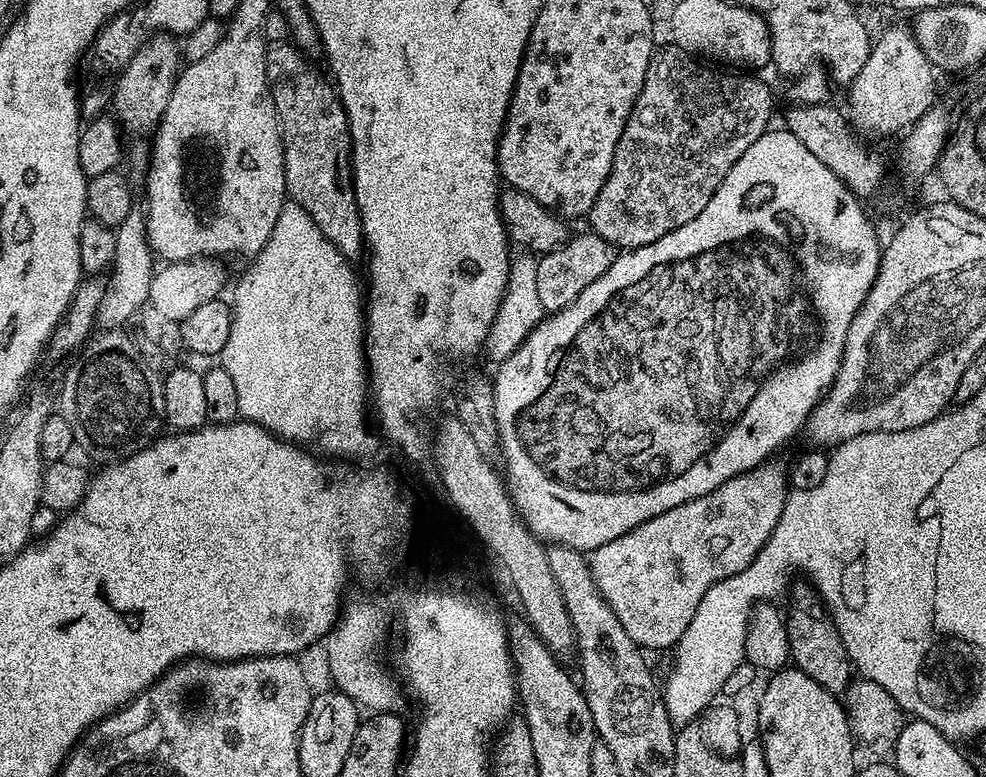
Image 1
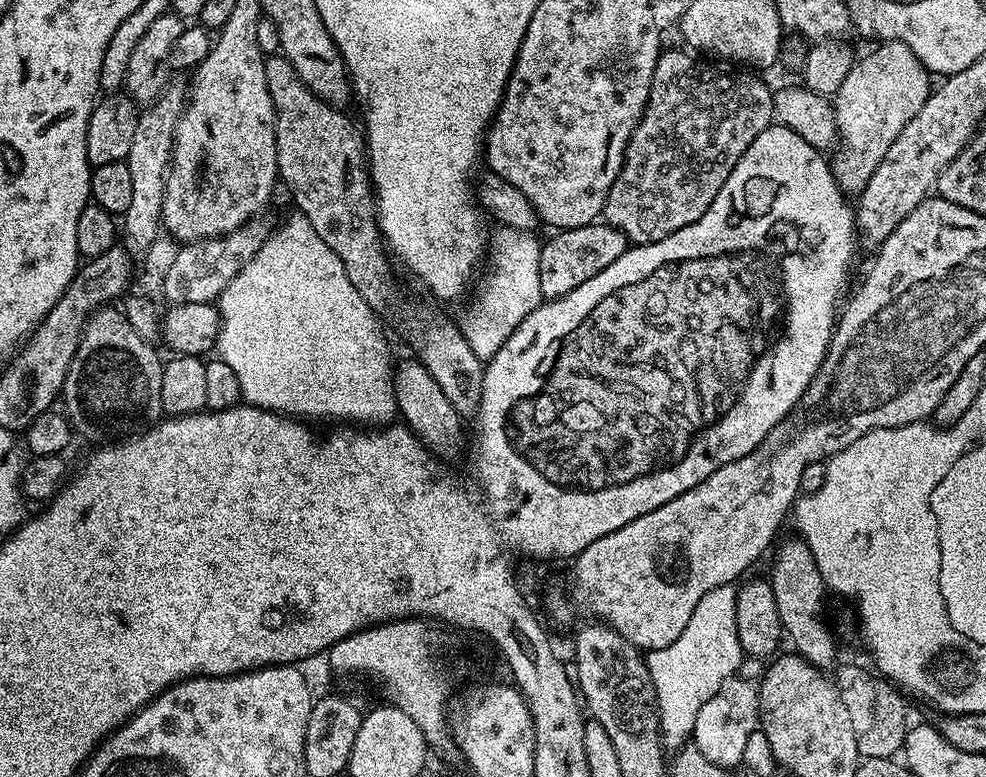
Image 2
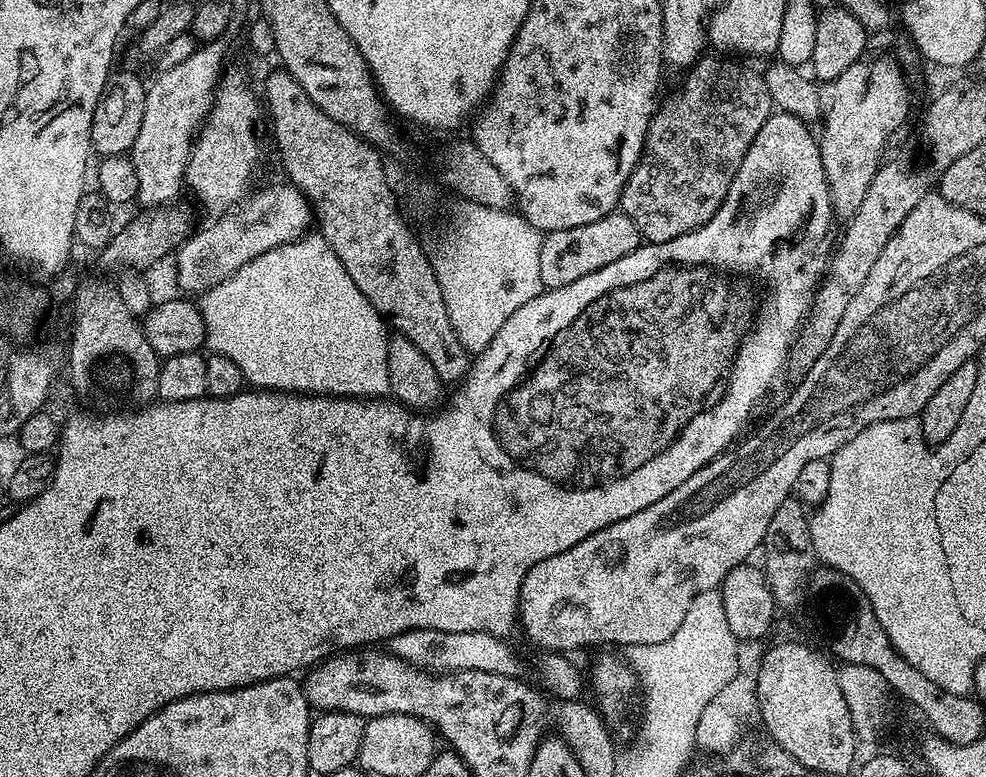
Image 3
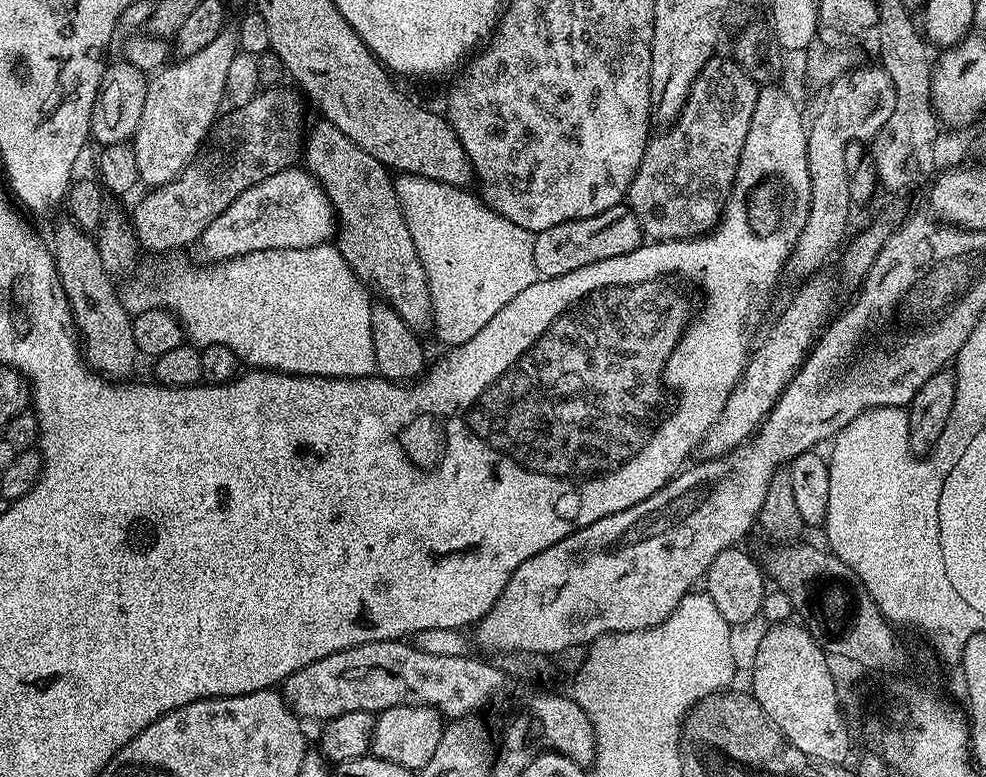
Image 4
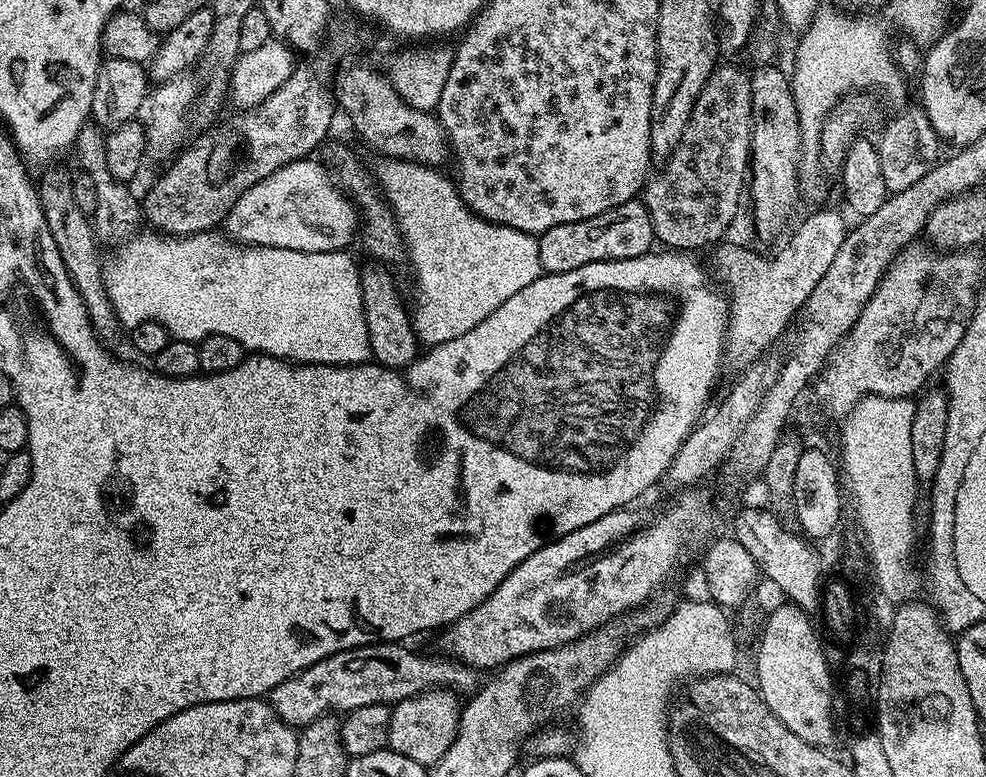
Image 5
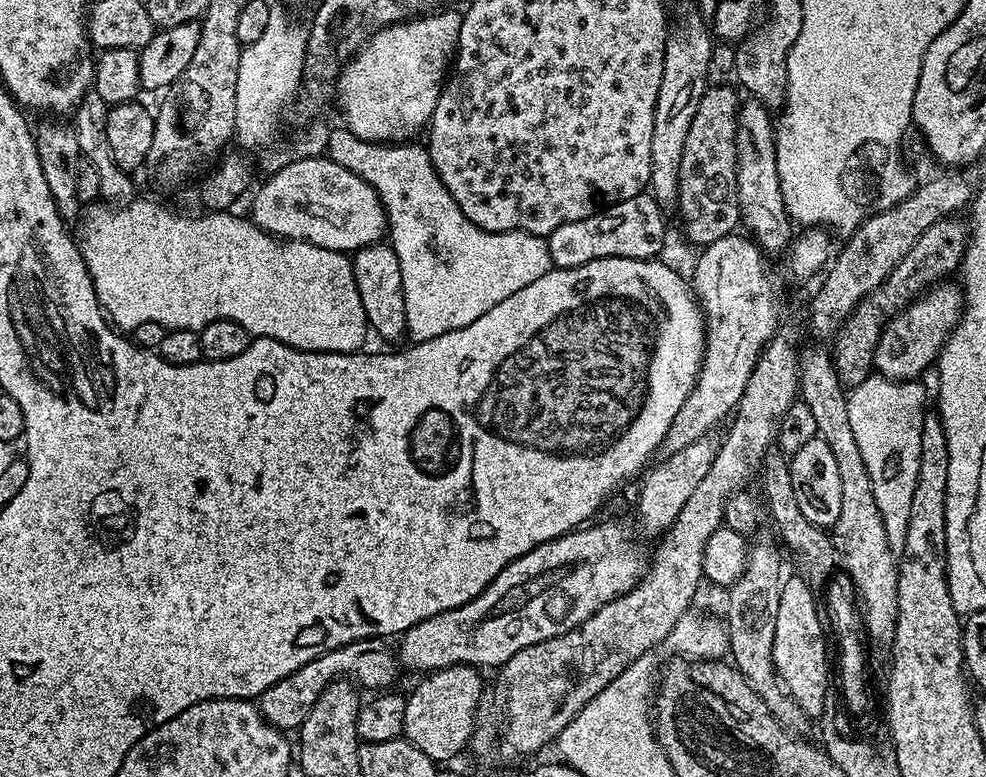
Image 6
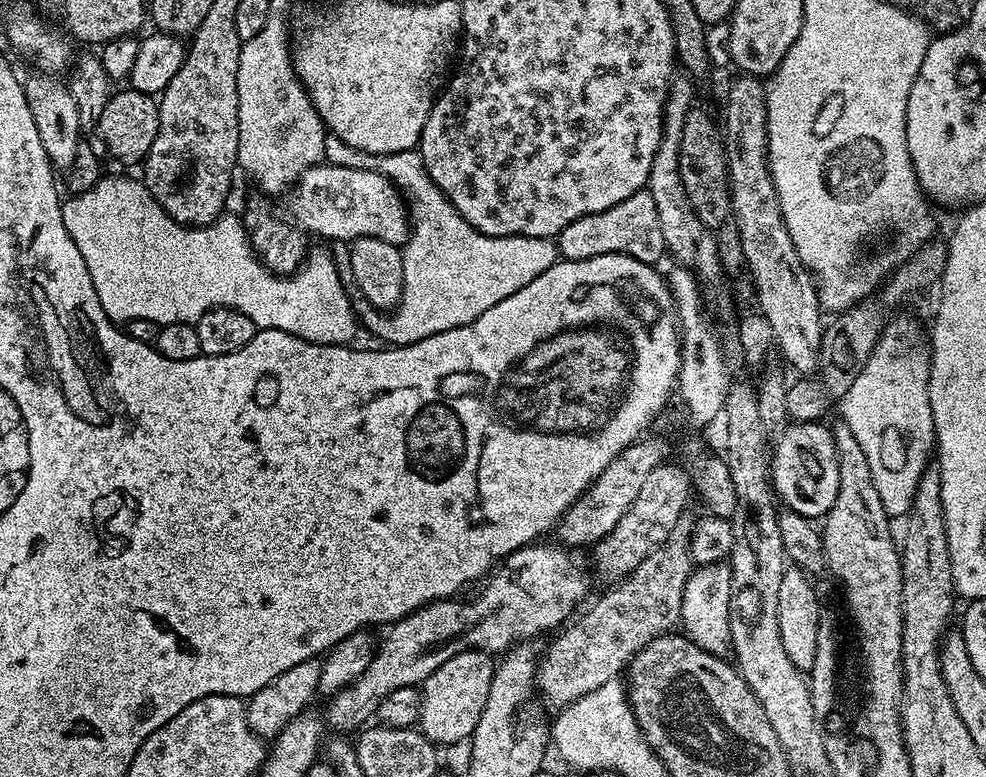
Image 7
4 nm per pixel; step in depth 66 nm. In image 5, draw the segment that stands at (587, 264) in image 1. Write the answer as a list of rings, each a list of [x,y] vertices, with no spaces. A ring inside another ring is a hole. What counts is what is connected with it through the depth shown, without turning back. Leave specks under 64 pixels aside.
[[[639,199],[628,200],[617,208],[606,210],[582,222],[550,226],[550,230],[539,233],[538,239],[538,258],[545,273],[578,270],[578,266],[586,266],[590,262],[629,260],[645,255],[654,244],[652,219],[648,207]]]

